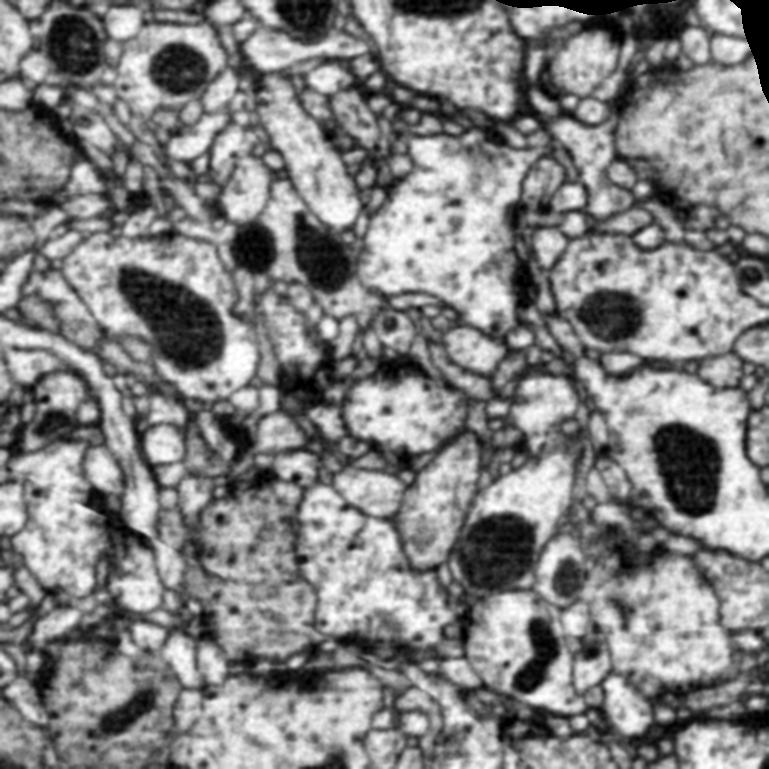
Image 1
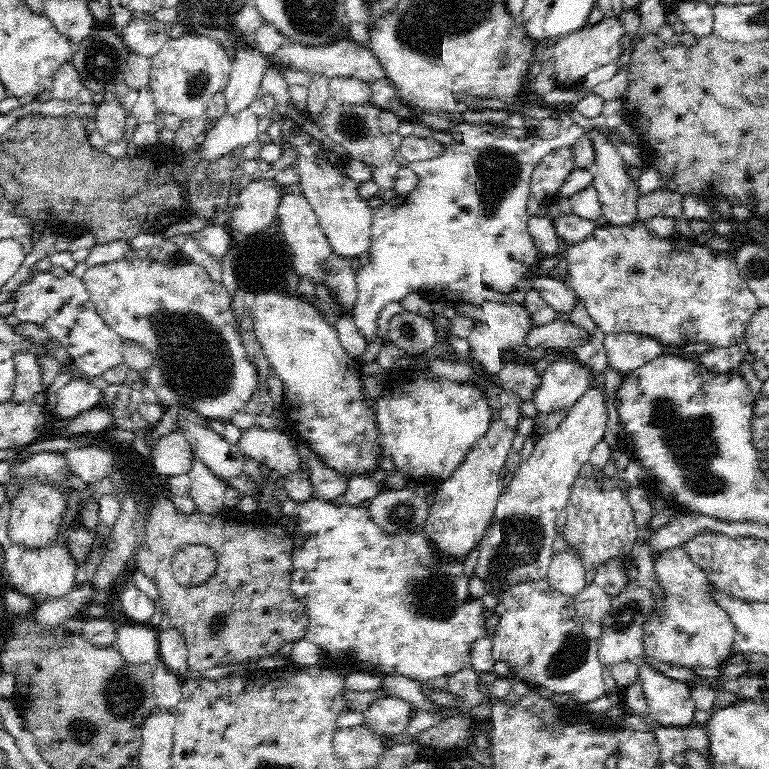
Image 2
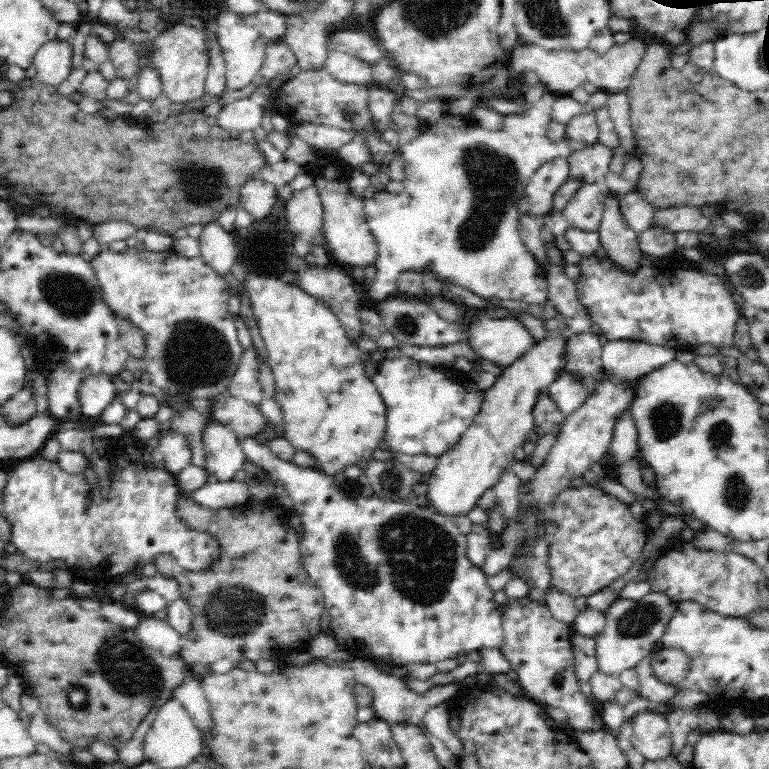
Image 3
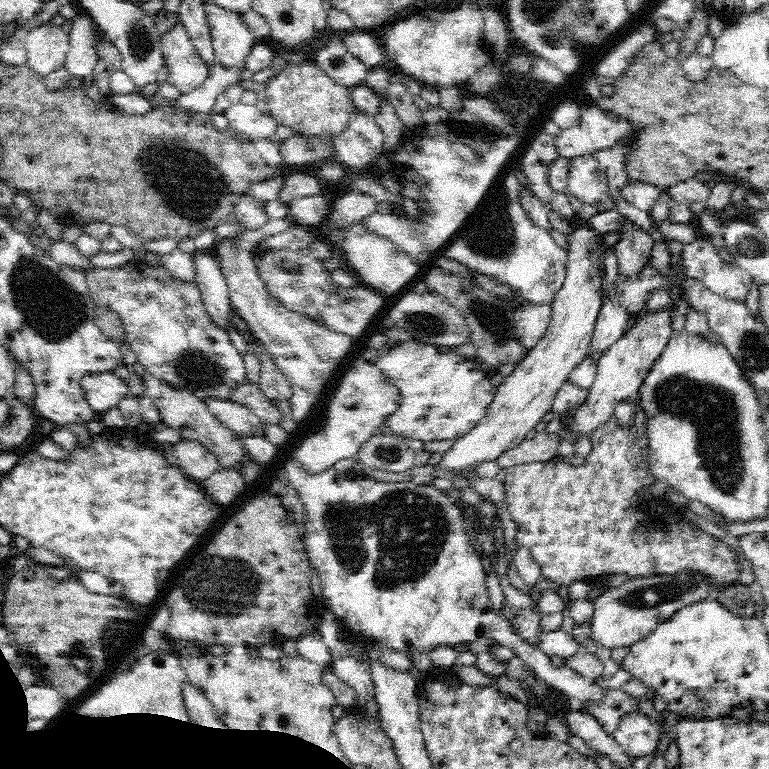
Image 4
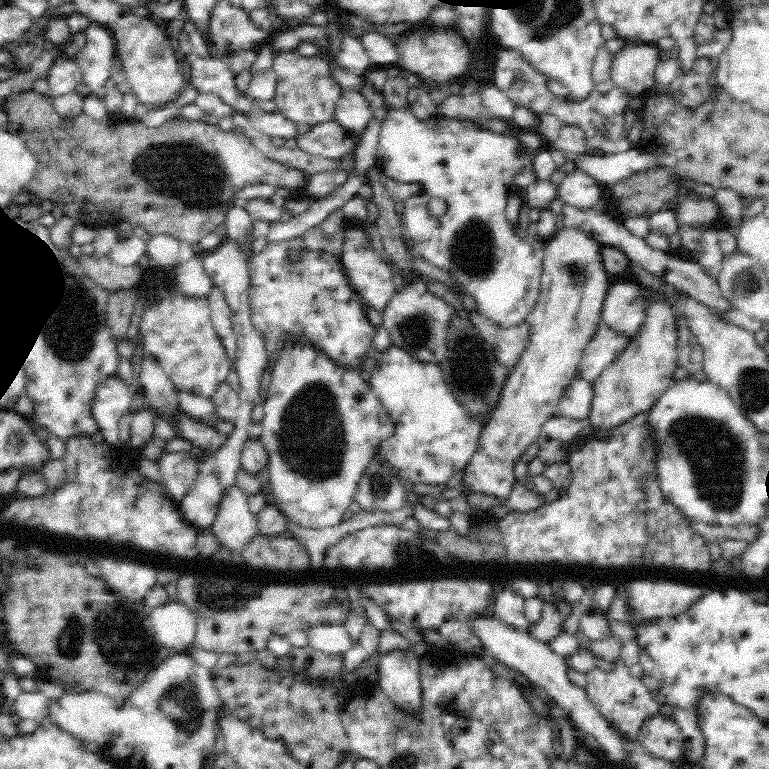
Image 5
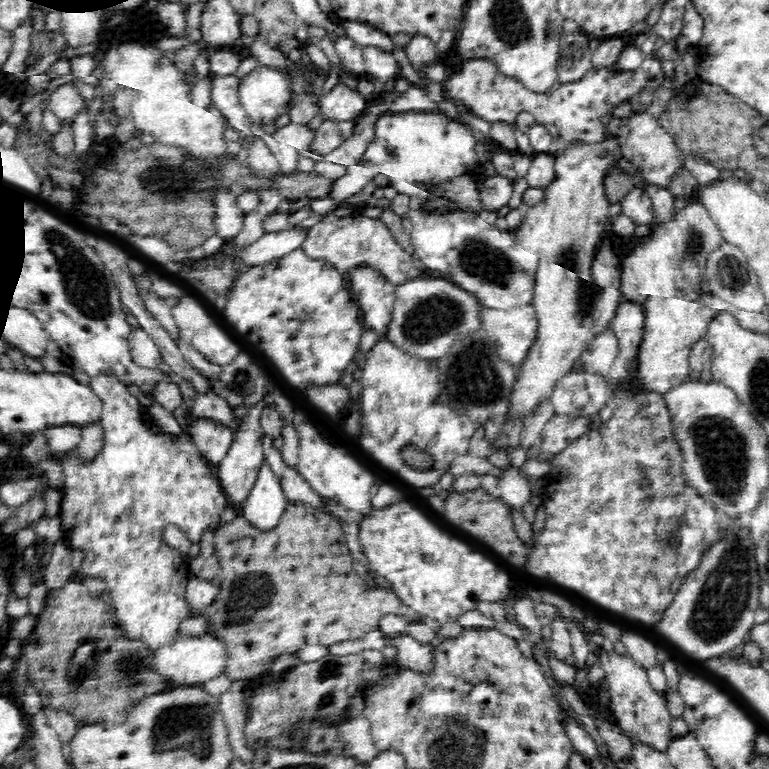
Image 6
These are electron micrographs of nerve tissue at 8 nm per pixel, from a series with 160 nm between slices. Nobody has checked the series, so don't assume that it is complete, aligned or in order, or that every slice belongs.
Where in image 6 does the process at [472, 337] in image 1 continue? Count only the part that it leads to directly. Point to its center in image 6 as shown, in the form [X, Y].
[515, 331]

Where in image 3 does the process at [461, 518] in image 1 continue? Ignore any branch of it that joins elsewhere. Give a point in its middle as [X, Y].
[506, 418]

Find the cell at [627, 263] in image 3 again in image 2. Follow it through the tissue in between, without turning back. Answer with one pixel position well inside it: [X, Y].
[617, 193]

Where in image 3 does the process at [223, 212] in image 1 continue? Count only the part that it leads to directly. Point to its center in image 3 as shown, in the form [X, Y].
[258, 197]

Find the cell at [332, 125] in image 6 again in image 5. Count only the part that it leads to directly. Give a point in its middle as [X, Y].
[330, 140]

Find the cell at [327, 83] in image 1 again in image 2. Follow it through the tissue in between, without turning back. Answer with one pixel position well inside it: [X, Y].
[347, 91]

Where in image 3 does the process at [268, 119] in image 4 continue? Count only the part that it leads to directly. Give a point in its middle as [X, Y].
[245, 115]

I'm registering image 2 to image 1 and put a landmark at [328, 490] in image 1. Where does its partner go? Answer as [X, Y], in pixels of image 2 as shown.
[342, 519]

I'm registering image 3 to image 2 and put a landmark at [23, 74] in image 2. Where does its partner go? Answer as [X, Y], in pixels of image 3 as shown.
[5, 61]

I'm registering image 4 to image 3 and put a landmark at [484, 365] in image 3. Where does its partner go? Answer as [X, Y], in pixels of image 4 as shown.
[508, 360]

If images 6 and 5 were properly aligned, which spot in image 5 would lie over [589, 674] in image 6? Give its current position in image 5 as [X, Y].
[559, 673]

